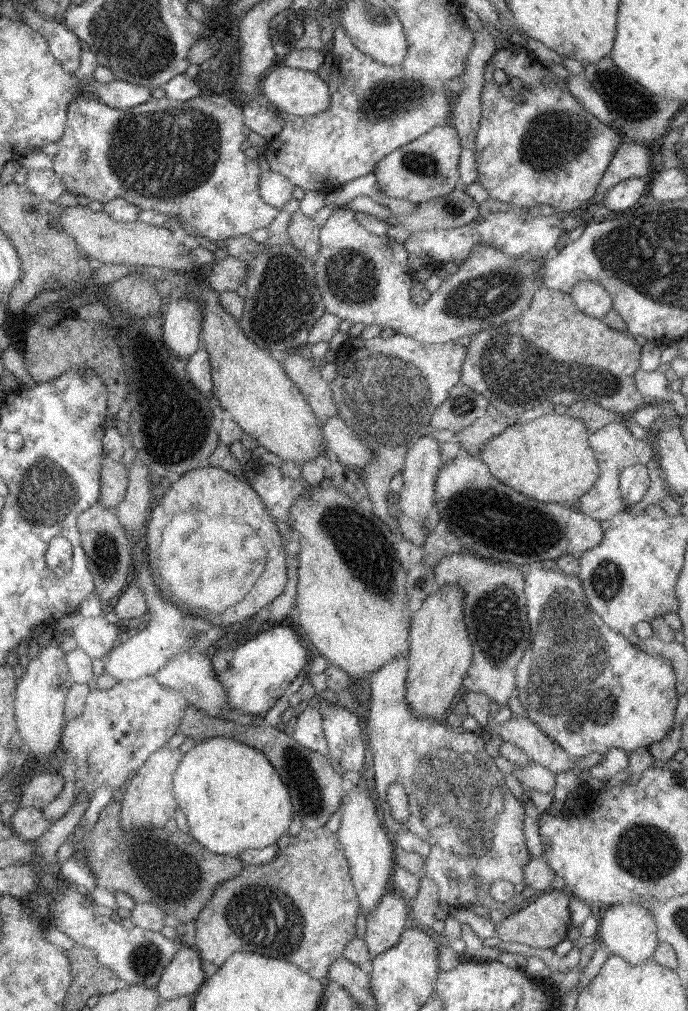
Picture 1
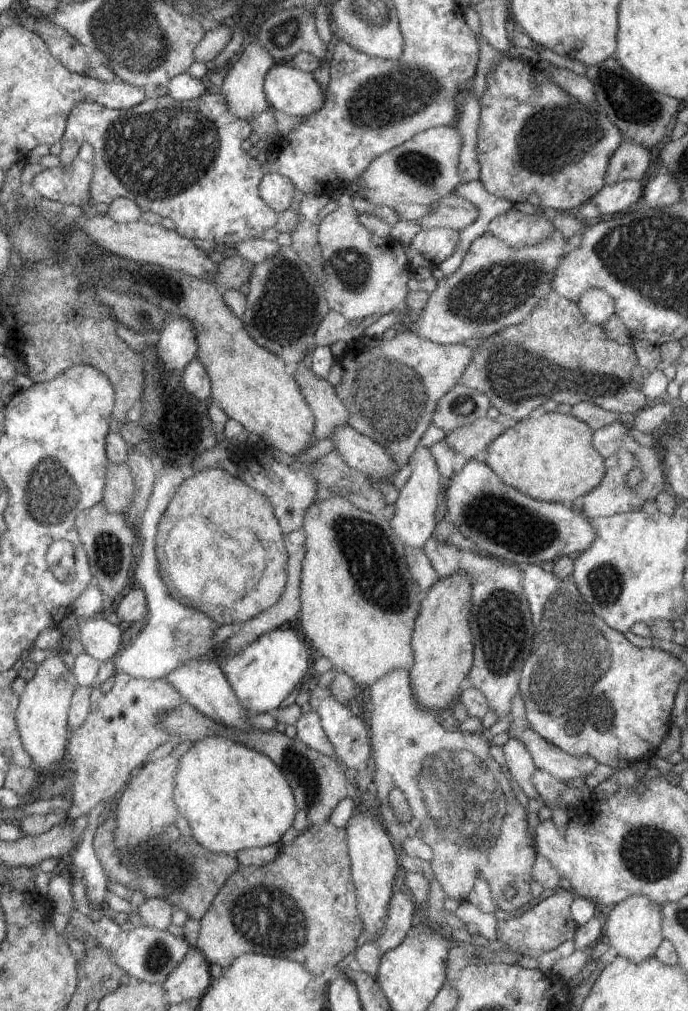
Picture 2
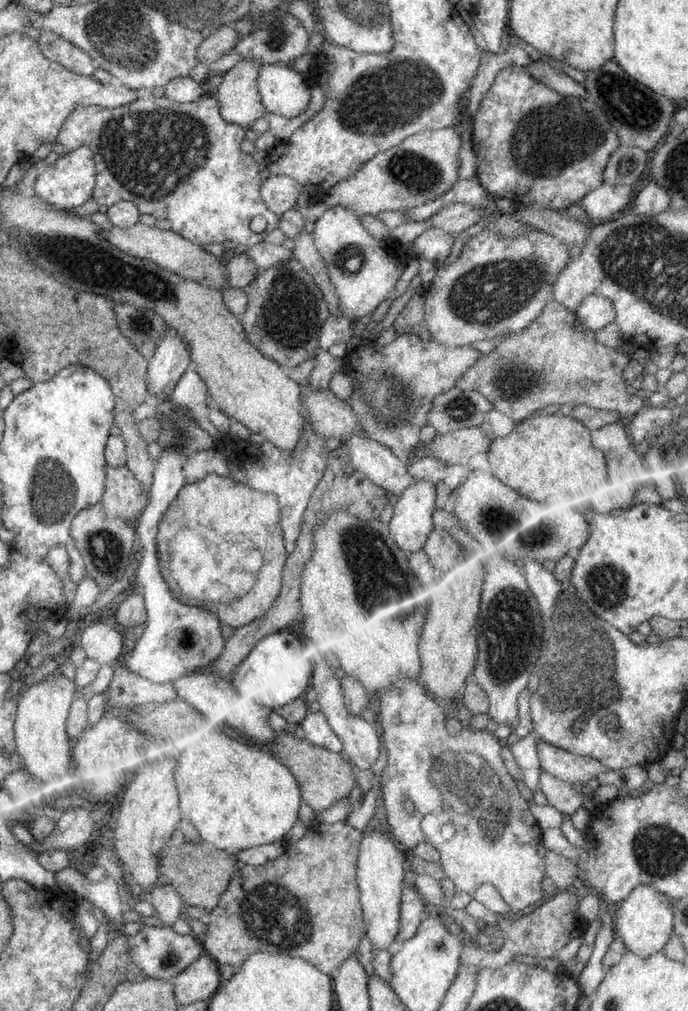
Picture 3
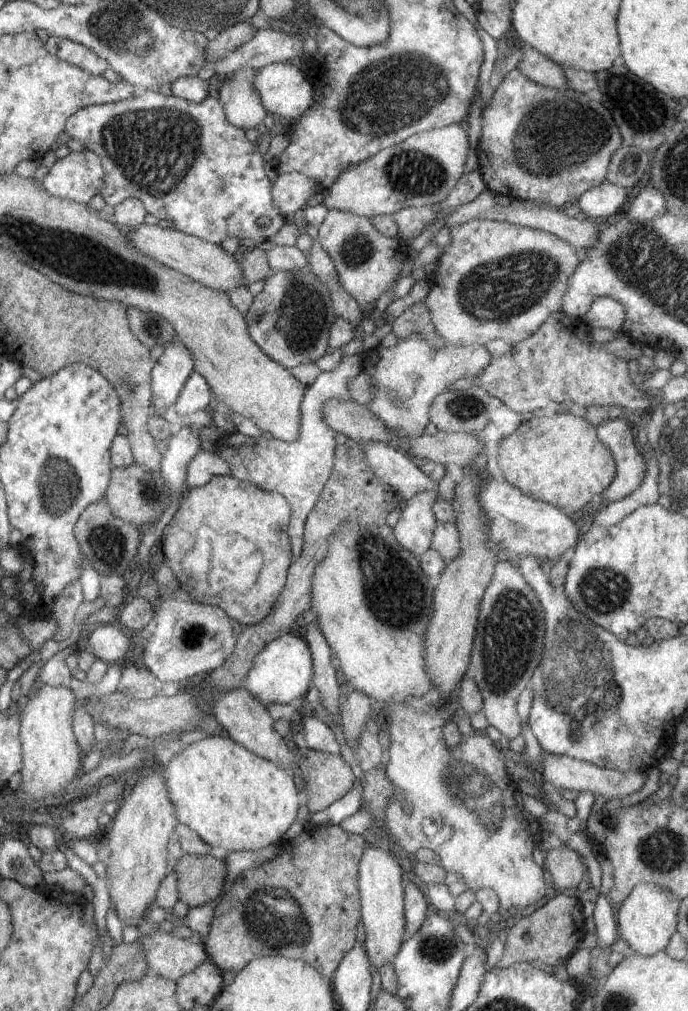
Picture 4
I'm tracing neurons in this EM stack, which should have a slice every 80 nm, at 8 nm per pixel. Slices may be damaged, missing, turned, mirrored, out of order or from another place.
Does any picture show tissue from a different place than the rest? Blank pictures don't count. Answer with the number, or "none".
none

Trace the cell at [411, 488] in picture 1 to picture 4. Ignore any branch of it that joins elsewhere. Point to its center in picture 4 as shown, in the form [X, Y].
[417, 521]

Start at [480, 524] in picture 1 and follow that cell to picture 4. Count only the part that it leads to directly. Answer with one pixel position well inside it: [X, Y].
[529, 527]

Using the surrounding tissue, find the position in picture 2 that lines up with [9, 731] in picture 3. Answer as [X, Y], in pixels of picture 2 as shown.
[13, 729]

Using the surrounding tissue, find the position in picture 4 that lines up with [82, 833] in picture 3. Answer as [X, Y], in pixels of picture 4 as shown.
[78, 835]

